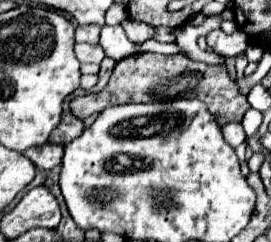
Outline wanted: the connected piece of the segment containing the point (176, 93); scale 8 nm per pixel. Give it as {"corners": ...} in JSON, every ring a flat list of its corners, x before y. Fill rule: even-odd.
{"corners":[[137,53,131,57,121,59,113,75,107,83,107,87,99,93,89,93,75,97,69,107,71,113,79,119,85,119,93,113,101,113,103,109,111,105,125,105,125,103,165,103,173,99,199,99,207,105,209,113,215,117,219,125,241,121,245,111,249,109,247,97,243,97,237,91,235,81,227,75,225,65,207,65,193,61,185,55,157,55,157,53]]}

